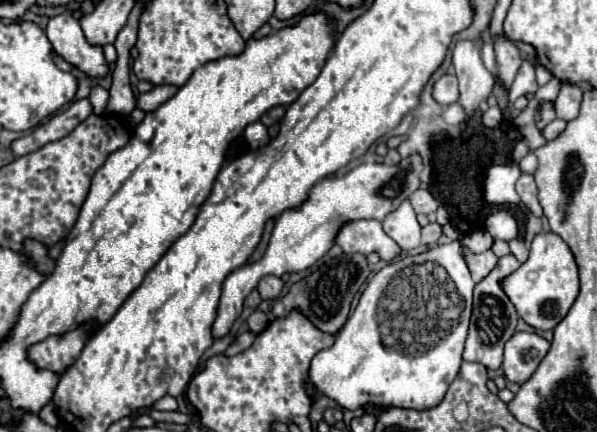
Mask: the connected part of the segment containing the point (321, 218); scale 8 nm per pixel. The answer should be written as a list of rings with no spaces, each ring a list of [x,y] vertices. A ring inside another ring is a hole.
[[[410,156],[402,160],[398,166],[368,162],[352,168],[346,176],[320,180],[312,188],[310,198],[302,204],[300,210],[286,210],[282,216],[278,216],[264,256],[256,264],[246,264],[234,270],[224,280],[218,314],[212,324],[212,336],[220,338],[228,334],[232,322],[240,316],[240,306],[244,298],[258,286],[262,276],[268,274],[282,276],[310,268],[334,246],[334,240],[346,222],[362,218],[384,220],[394,208],[398,208],[402,200],[406,200],[420,186],[420,172],[422,172],[422,158]]]

